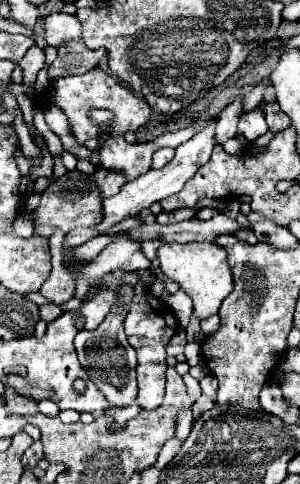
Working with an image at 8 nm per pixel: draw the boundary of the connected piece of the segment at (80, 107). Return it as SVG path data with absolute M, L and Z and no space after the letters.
M93 68L93 70L89 70L81 76L65 76L65 78L55 80L53 82L53 92L45 98L49 102L57 104L67 114L67 118L71 122L71 130L73 130L77 142L81 142L81 144L85 144L89 138L99 138L103 134L103 130L89 120L89 110L91 108L113 110L115 122L109 128L111 134L125 134L129 130L137 130L149 120L149 114L151 114L151 108L143 98L135 96L131 90L121 86L121 82L115 76L103 72L101 68Z

